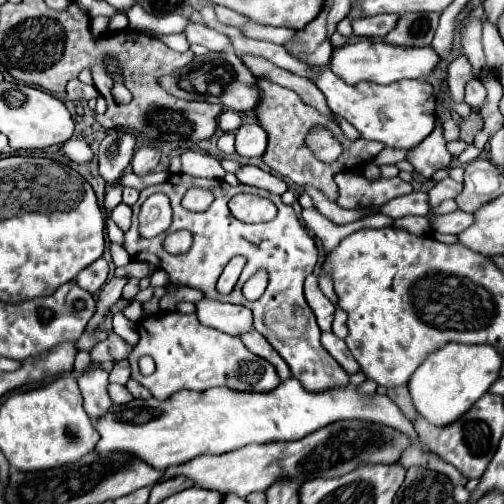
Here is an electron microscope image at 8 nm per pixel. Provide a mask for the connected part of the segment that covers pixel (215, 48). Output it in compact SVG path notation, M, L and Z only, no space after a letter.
M191 22L185 30L187 34L187 40L191 44L201 44L205 48L209 48L211 52L219 52L219 50L229 50L231 48L231 40L229 36L205 26L205 24L195 24Z

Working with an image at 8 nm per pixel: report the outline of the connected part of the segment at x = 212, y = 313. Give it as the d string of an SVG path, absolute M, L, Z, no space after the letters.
M205 298L197 304L197 316L203 326L227 332L231 336L243 336L245 332L255 330L251 310L239 304L227 304Z

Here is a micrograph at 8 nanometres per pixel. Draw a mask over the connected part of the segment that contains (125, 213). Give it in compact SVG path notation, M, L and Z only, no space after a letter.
M121 202L111 212L111 218L115 220L115 224L125 232L129 226L131 226L131 207Z

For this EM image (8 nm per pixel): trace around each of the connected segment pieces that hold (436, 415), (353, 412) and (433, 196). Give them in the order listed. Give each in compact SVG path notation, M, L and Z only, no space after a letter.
M445 344L429 354L409 380L409 394L415 410L435 426L449 426L455 418L461 418L499 378L501 362L503 358L497 350L485 344Z
M289 378L267 394L209 388L205 392L175 392L163 402L149 398L131 400L123 406L111 406L103 418L95 420L95 428L101 436L95 452L105 454L111 450L123 450L123 454L135 454L149 466L165 470L167 466L189 462L201 454L225 454L249 444L299 440L331 422L351 418L379 422L395 430L403 430L413 444L419 440L413 424L387 396L361 396L351 384L347 388L311 394L299 384L299 380Z
M445 178L445 180L437 182L429 190L429 204L437 206L437 204L441 204L447 198L455 198L459 192L461 192L461 184L455 182L455 180L451 180L451 178Z

